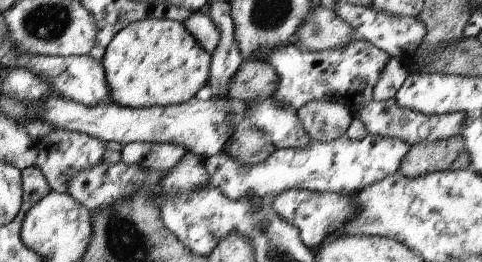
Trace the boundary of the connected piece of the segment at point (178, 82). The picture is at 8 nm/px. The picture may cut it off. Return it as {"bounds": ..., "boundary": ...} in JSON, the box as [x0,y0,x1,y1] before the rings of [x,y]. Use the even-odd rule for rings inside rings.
{"bounds":[101,18,209,108],"boundary":[[[145,18],[119,31],[113,36],[101,62],[107,74],[111,101],[131,108],[147,108],[183,104],[195,97],[209,79],[209,52],[196,40],[180,21]]]}

